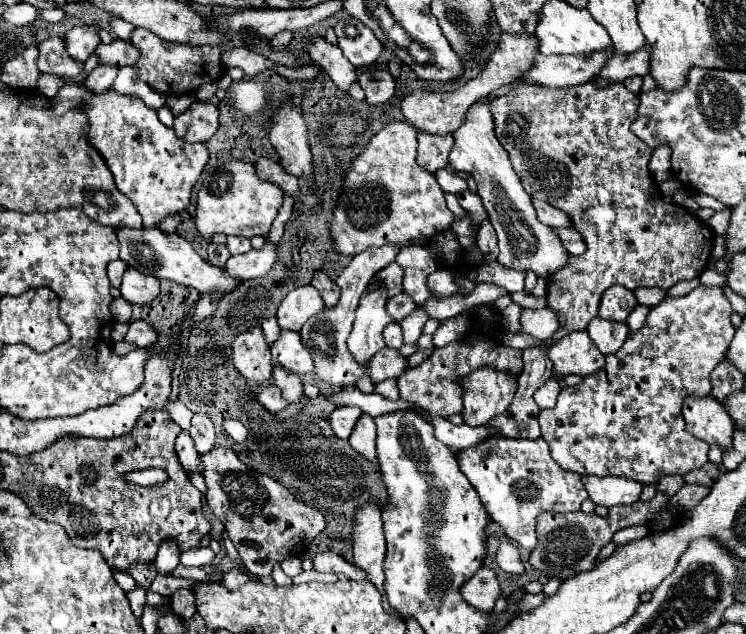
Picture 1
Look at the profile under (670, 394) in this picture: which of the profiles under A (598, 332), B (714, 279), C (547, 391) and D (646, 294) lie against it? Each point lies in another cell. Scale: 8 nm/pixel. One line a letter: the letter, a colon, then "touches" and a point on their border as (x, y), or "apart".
A: touches (620, 347)
B: touches (710, 286)
C: touches (555, 402)
D: touches (658, 303)

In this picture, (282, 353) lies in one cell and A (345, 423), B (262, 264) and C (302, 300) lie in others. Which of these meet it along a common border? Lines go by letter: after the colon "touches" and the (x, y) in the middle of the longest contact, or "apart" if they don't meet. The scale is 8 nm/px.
A: apart
B: apart
C: touches (289, 329)

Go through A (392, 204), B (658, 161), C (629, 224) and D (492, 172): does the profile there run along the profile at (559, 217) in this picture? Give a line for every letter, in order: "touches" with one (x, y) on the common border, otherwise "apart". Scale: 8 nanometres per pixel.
A: apart
B: apart
C: touches (555, 207)
D: touches (537, 216)

